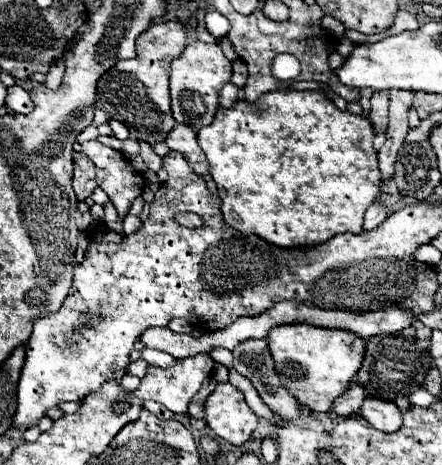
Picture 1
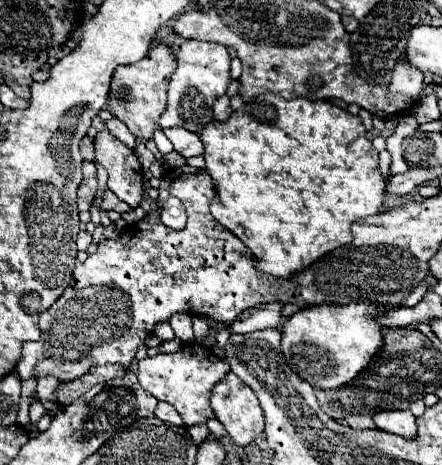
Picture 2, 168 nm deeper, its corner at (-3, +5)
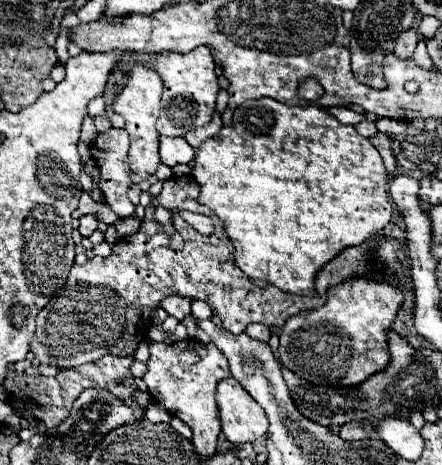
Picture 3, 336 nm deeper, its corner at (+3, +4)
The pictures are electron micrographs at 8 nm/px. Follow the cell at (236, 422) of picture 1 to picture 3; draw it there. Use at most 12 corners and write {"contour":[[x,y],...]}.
{"contour":[[233,382],[217,386],[223,434],[233,444],[267,434],[267,414]]}

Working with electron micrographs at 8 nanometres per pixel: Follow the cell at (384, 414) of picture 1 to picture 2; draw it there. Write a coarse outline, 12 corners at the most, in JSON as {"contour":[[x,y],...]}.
{"contour":[[379,411],[373,421],[379,429],[407,439],[417,435],[413,413]]}

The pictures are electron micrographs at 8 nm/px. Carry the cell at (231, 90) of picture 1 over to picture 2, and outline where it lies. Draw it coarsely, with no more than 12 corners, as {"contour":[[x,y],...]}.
{"contour":[[227,95],[215,101],[215,119],[227,121],[233,109]]}

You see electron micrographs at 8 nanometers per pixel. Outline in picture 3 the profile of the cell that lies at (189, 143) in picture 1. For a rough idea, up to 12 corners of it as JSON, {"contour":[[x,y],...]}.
{"contour":[[161,136],[161,162],[169,168],[189,164],[195,150],[185,138]]}

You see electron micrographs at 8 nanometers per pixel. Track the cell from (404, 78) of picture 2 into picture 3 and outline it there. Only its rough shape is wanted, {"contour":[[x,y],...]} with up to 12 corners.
{"contour":[[417,30],[397,36],[395,54],[411,58],[417,46]]}

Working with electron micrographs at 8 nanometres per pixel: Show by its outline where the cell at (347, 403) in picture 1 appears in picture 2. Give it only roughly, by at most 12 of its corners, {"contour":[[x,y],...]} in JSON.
{"contour":[[361,415],[347,417],[347,425],[353,429],[373,429],[371,417]]}

